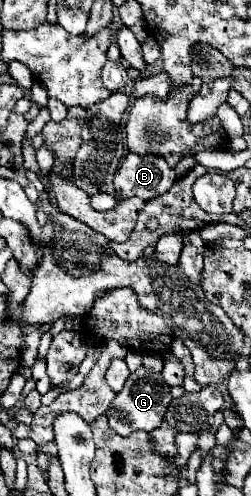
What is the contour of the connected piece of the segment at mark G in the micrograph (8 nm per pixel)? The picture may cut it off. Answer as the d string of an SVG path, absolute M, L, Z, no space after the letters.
M141 367L129 375L123 391L117 393L117 397L113 399L113 403L105 415L109 417L111 429L117 431L119 435L131 435L133 431L147 431L149 433L163 423L169 403L171 403L171 393L165 391L165 383L157 375L153 375L149 369Z

